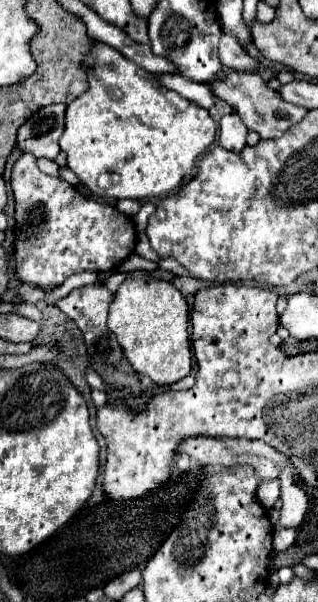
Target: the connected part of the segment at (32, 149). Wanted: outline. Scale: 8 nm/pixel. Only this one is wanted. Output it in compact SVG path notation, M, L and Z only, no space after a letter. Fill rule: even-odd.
M65 105L41 107L17 133L17 145L23 153L35 157L55 159L59 149L59 137L65 129Z

